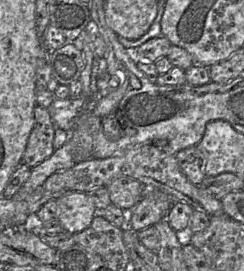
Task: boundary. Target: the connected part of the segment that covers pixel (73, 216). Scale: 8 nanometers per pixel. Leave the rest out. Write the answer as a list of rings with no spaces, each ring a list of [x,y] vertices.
[[[68,192],[58,201],[58,220],[66,232],[77,234],[88,228],[97,214],[91,199],[85,192]]]

